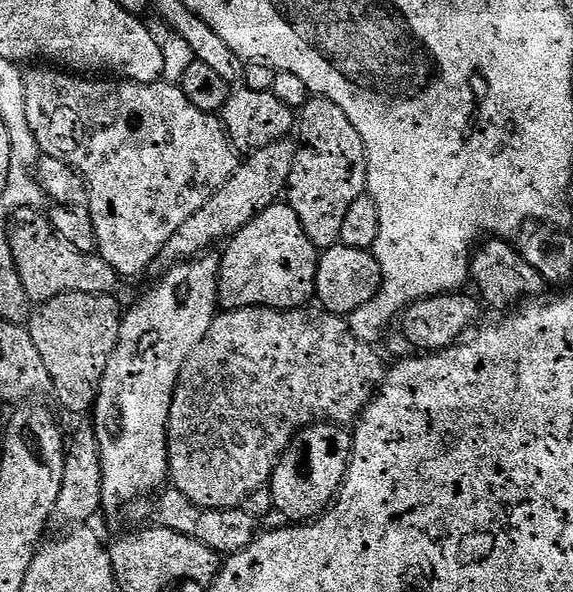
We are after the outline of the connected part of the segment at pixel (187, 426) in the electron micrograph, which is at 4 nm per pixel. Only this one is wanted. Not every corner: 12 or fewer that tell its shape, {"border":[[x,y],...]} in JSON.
{"border":[[323,309],[217,314],[176,382],[168,474],[199,507],[268,487],[386,366]]}

